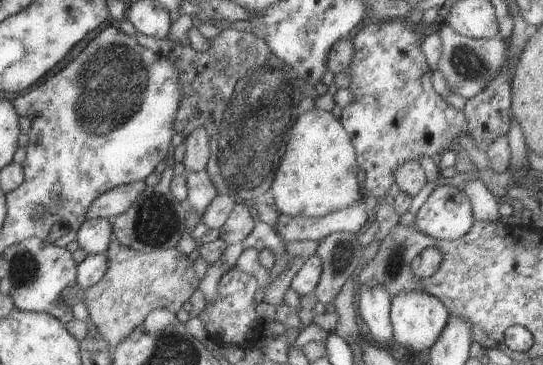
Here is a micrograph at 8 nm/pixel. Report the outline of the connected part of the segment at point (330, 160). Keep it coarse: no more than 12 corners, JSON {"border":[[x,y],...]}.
{"border":[[331,112],[297,116],[271,183],[280,214],[317,218],[358,191]]}

